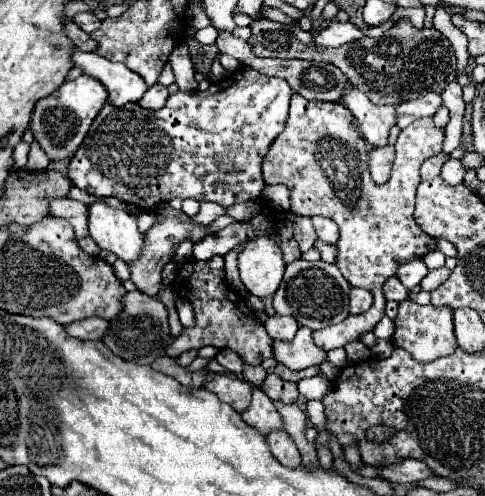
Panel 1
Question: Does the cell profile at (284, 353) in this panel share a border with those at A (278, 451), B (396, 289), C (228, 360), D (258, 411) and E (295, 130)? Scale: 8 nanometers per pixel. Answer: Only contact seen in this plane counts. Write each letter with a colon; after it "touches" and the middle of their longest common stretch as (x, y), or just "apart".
A: apart
B: apart
C: apart
D: apart
E: touches (317, 343)

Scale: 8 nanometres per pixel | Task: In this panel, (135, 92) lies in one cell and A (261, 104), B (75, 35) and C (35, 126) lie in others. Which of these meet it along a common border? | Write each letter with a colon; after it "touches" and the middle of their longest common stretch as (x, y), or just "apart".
A: touches (122, 105)
B: touches (83, 49)
C: touches (100, 83)

